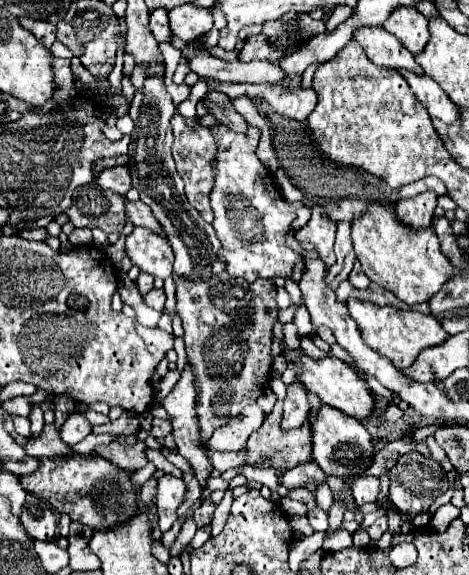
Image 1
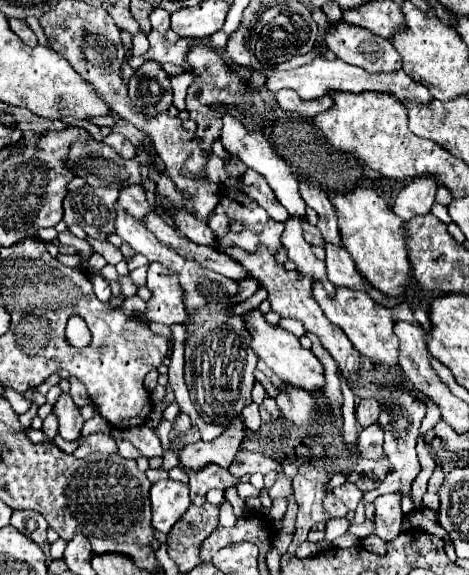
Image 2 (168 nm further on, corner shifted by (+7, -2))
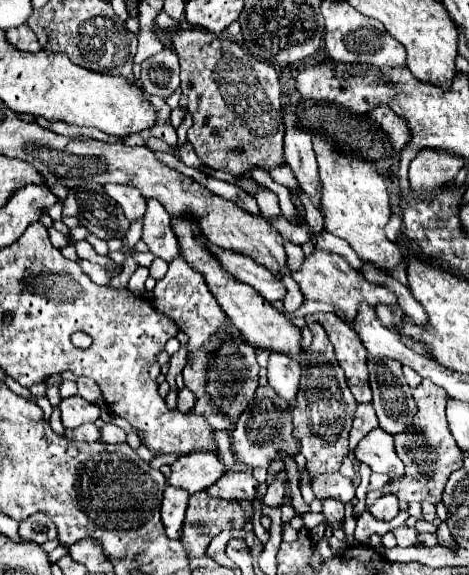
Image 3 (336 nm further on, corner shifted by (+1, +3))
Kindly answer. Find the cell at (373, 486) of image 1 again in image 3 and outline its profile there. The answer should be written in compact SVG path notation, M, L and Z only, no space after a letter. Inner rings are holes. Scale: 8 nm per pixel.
M341 473L331 475L319 475L311 479L311 487L315 493L315 499L337 499L341 503L349 503L355 499L355 483Z

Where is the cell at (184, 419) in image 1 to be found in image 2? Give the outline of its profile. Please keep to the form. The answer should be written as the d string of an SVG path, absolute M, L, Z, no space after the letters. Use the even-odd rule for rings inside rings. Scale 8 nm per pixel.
M207 464L199 470L189 470L189 468L183 468L181 470L189 476L189 486L191 486L191 502L195 506L201 506L205 504L205 494L211 490L211 488L229 488L229 486L235 486L239 482L239 478L233 478L225 468L219 468L217 464Z

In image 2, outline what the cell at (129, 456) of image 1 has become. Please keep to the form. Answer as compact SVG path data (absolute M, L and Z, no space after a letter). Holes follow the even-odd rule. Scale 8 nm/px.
M91 434L91 436L83 436L81 438L81 446L75 450L77 458L85 458L93 452L101 452L101 454L115 454L117 452L117 444L109 434Z

